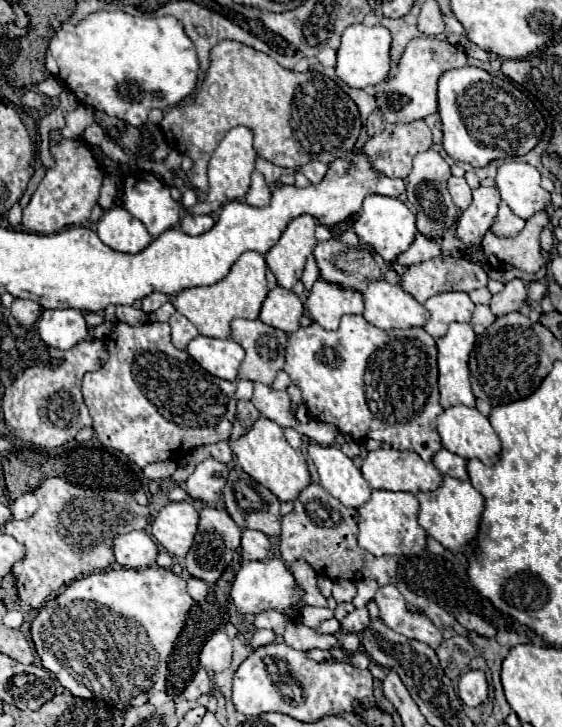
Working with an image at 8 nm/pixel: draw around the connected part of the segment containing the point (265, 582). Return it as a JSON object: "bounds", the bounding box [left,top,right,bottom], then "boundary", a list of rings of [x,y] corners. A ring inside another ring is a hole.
{"bounds":[230,557,304,615],"boundary":[[[272,557],[268,561],[242,563],[240,571],[236,573],[230,595],[232,595],[236,609],[242,615],[258,615],[258,613],[264,613],[264,611],[270,611],[270,609],[296,613],[296,607],[302,601],[304,591],[298,587],[298,581],[290,573],[290,569],[286,569],[284,561],[278,559],[278,557]]]}

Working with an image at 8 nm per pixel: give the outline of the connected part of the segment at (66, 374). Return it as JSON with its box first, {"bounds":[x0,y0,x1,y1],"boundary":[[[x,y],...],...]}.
{"bounds":[2,339,108,449],"boundary":[[[100,339],[80,341],[76,347],[66,351],[66,359],[58,367],[38,363],[20,373],[2,397],[2,413],[10,433],[24,443],[32,443],[42,449],[56,449],[74,439],[80,429],[90,427],[92,417],[82,401],[80,383],[84,373],[98,369],[102,363],[100,359],[106,357],[108,351]]]}

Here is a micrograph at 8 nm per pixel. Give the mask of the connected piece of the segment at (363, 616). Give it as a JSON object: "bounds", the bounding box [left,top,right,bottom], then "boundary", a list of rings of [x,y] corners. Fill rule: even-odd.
{"bounds":[342,607,370,633],"boundary":[[[362,607],[362,609],[356,609],[354,613],[350,613],[344,621],[342,621],[342,629],[346,631],[346,633],[362,633],[368,625],[370,625],[370,613],[368,613],[368,609],[366,607]]]}

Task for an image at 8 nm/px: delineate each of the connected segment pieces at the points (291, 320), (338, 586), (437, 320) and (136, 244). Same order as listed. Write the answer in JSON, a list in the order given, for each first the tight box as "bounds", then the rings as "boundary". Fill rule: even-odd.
[{"bounds":[260,287,304,333],"boundary":[[[274,287],[260,311],[260,319],[266,325],[272,325],[276,329],[282,329],[286,333],[294,333],[300,327],[300,317],[304,315],[302,301],[284,287]]]},{"bounds":[332,579,356,603],"boundary":[[[336,579],[334,581],[334,589],[332,589],[332,597],[342,603],[350,603],[354,597],[356,597],[356,585],[354,581],[348,581],[348,579]]]},{"bounds":[424,293,474,339],"boundary":[[[440,293],[430,297],[424,307],[430,311],[430,319],[426,323],[426,331],[434,337],[440,339],[446,335],[448,325],[458,321],[458,323],[468,323],[474,311],[474,303],[470,301],[468,293]]]},{"bounds":[96,207,154,255],"boundary":[[[114,207],[106,211],[98,221],[96,231],[108,247],[130,255],[140,253],[154,241],[146,225],[140,219],[132,217],[124,207]]]}]

